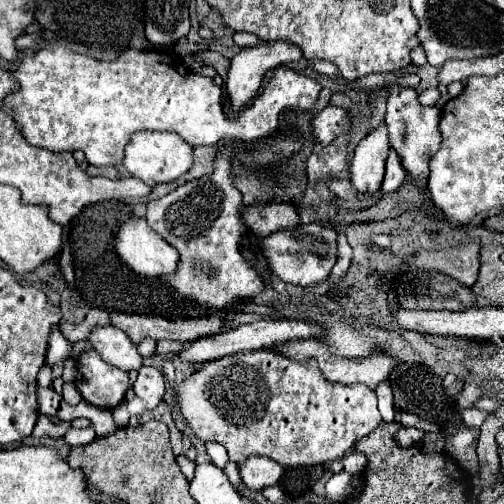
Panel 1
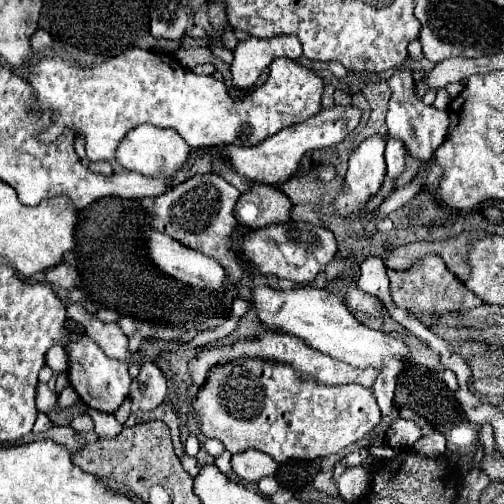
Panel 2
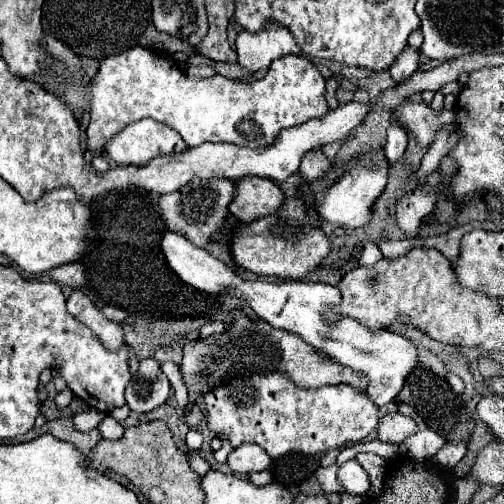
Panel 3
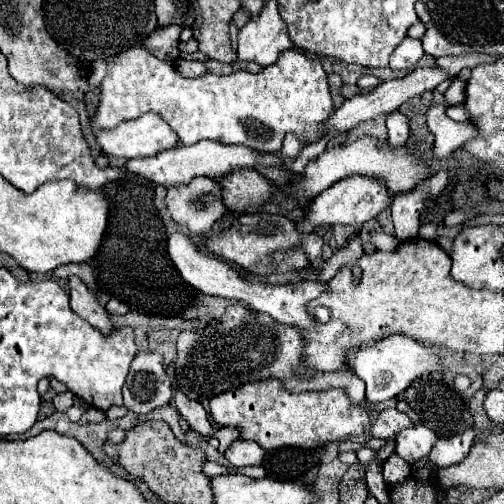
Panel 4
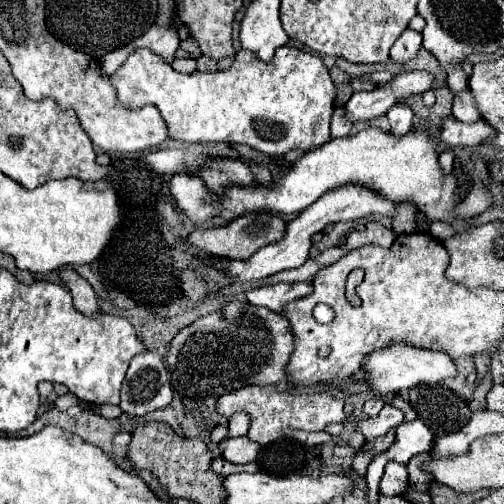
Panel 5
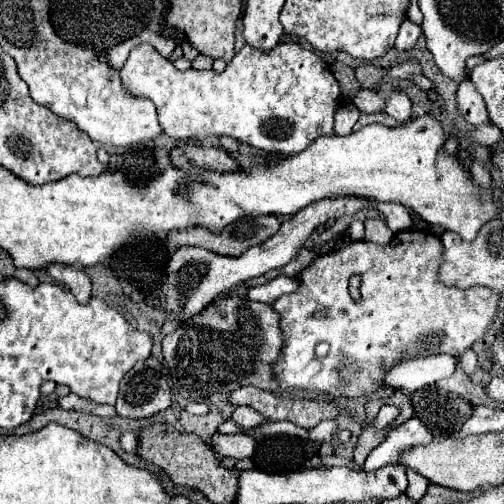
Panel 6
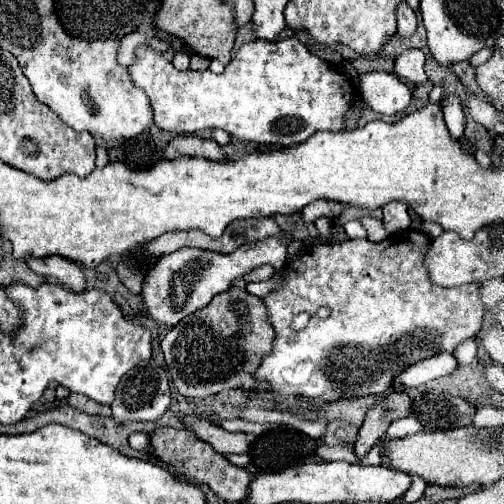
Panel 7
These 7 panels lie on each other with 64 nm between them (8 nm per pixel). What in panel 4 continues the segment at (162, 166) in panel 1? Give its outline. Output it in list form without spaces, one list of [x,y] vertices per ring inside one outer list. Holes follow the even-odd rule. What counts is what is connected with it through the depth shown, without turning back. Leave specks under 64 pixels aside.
[[[154,112],[122,122],[114,130],[100,130],[94,136],[106,156],[122,160],[148,158],[168,148],[176,148],[180,142],[176,132],[172,132],[172,128]]]

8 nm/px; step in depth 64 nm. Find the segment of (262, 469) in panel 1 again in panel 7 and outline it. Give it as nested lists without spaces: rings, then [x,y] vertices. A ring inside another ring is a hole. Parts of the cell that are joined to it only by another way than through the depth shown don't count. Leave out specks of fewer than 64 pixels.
[[[188,416],[186,418],[186,424],[192,428],[192,432],[208,442],[216,452],[224,454],[224,456],[230,456],[230,454],[248,454],[250,450],[250,440],[246,434],[242,432],[226,432],[224,428],[208,422],[208,420],[202,420],[202,418],[196,418],[196,416]]]

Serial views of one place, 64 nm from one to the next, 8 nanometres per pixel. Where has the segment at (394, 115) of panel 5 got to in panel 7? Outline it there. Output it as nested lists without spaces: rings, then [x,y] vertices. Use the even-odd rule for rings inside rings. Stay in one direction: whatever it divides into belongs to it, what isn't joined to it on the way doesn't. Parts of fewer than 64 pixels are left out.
[[[370,72],[370,74],[364,74],[362,78],[358,76],[358,82],[360,82],[360,96],[366,100],[366,104],[374,104],[374,110],[380,112],[380,114],[404,114],[410,106],[410,90],[408,86],[396,78],[394,74],[388,74],[388,72]]]

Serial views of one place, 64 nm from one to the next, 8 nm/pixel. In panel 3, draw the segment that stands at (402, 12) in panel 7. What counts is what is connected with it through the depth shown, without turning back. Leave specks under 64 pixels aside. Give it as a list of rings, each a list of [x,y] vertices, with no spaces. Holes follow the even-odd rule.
[[[410,46],[404,48],[404,52],[400,54],[400,58],[390,68],[390,76],[392,76],[392,80],[396,84],[406,82],[418,70],[418,56],[420,56],[418,50],[412,50]]]

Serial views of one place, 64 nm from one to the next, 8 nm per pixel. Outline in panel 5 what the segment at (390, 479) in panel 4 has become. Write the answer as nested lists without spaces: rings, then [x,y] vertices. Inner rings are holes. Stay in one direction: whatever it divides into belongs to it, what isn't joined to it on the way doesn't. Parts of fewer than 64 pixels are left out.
[[[394,460],[386,464],[384,476],[380,480],[380,492],[386,496],[400,496],[408,488],[406,464],[396,464]]]

